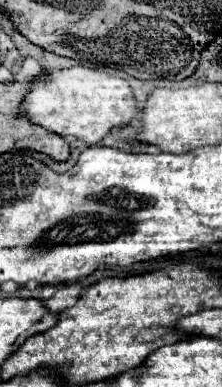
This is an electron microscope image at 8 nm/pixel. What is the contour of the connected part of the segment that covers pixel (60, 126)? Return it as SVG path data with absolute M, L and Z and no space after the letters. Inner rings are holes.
M76 65L68 69L50 69L50 73L46 71L40 75L24 97L20 115L26 115L28 121L62 137L76 137L88 145L96 145L112 127L130 123L138 115L138 105L126 79Z

